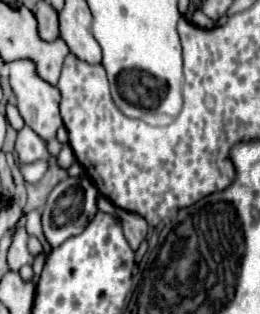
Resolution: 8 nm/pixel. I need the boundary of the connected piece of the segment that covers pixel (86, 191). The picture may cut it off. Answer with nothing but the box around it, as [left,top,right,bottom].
[42,178,98,248]

